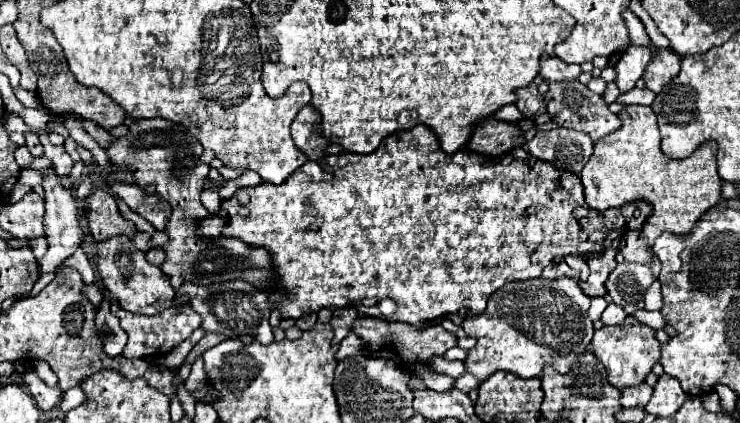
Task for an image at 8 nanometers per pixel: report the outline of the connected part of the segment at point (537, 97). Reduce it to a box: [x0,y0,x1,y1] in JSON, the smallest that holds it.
[514,85,546,117]

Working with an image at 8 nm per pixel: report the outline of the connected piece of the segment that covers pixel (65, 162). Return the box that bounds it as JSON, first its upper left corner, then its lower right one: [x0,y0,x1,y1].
[38,129,74,177]

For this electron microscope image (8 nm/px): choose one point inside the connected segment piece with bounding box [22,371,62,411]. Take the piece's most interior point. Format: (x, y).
(46, 397)

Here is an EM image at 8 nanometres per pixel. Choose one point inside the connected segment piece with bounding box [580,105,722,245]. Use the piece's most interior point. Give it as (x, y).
(627, 165)

